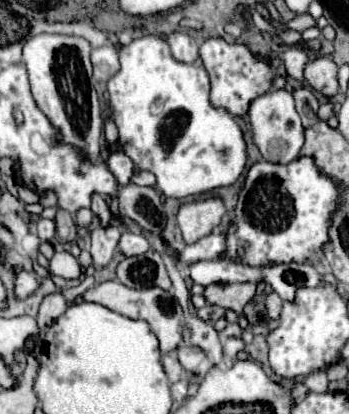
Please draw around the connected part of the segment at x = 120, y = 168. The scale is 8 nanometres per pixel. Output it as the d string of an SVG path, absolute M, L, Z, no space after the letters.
M121 151L110 153L107 159L107 166L111 173L115 175L119 189L129 183L131 175L133 175L133 161L127 155L121 155Z

